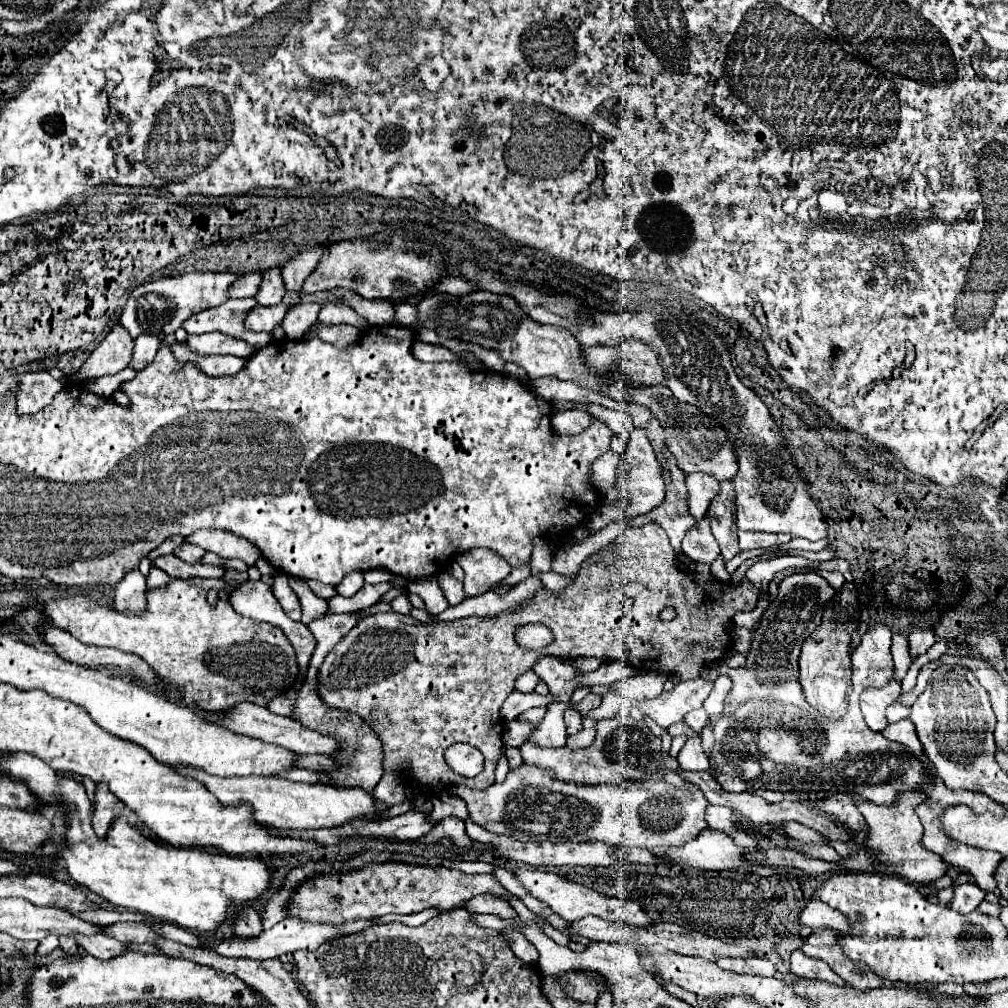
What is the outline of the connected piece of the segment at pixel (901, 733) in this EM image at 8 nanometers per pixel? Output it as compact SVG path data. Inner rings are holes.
M903 719L903 721L899 721L899 723L889 725L889 727L883 731L883 735L885 735L887 739L893 739L893 741L905 745L907 749L911 749L911 753L917 753L917 757L921 757L921 759L925 761L925 765L929 765L929 759L927 759L925 753L923 753L923 745L921 745L921 741L919 741L919 737L917 737L917 733L915 733L915 729L913 729L913 723L911 723L909 719Z

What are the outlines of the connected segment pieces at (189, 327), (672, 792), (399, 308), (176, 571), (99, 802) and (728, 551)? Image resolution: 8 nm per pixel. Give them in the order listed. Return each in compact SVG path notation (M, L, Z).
M253 297L229 299L217 307L192 315L182 328L188 334L197 335L219 331L237 339L245 339L253 348L261 349L273 341L271 334L249 331L243 325L247 313L257 305Z
M521 765L507 773L503 783L489 789L471 791L449 787L469 809L469 817L479 827L511 837L515 841L581 843L601 841L607 845L653 849L657 845L683 845L705 829L705 807L709 805L701 789L677 773L655 773L649 781L633 785L569 785L553 781L545 769Z
M397 303L397 305L395 305L395 321L397 321L399 325L405 325L405 327L409 327L409 325L415 327L415 325L419 325L417 315L419 315L419 311L417 311L417 307L411 305L411 303Z
M163 555L153 561L157 569L163 569L167 575L177 579L177 575L225 575L225 569L219 565L203 565L203 563L185 563L175 555Z
M97 785L95 789L95 815L93 815L93 829L101 837L109 829L109 821L119 815L129 815L129 809L121 805L121 799L117 799L113 793L109 793L107 785Z
M727 479L721 481L721 491L713 499L707 511L707 515L711 517L713 535L721 547L721 557L725 561L731 561L737 553L741 553L737 541L737 529L735 529L735 513L737 513L735 489L733 489L733 481Z

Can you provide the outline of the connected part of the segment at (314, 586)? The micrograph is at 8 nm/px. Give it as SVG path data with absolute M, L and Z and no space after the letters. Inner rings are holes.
M305 579L305 583L307 583L309 589L311 589L317 597L321 597L321 599L331 599L331 597L337 595L337 589L335 589L335 587L323 585L321 581L309 581L309 579Z

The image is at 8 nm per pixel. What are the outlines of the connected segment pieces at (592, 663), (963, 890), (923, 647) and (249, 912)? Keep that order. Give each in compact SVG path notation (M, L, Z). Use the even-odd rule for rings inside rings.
M581 657L581 659L575 659L573 661L573 665L579 669L579 671L595 671L595 669L599 669L599 665L603 663L603 659L595 659L595 657Z
M963 883L953 889L953 899L949 907L953 907L959 913L969 913L979 907L979 903L985 899L985 891L979 889L975 883Z
M917 627L909 633L909 647L915 649L911 651L913 657L917 657L919 653L925 653L933 643L935 643L935 631L931 627Z
M241 905L237 917L233 919L233 933L239 937L253 937L261 933L261 919L259 913L251 905Z

